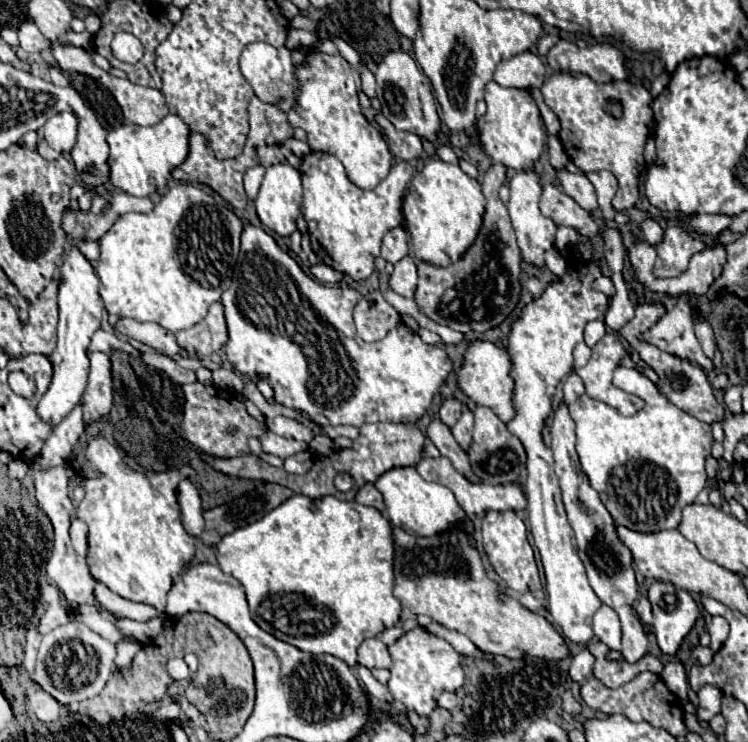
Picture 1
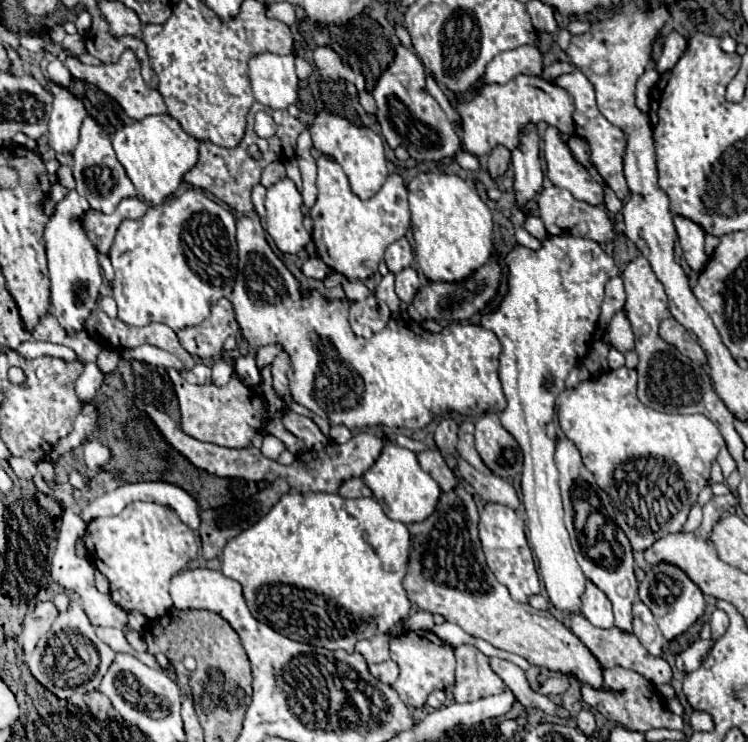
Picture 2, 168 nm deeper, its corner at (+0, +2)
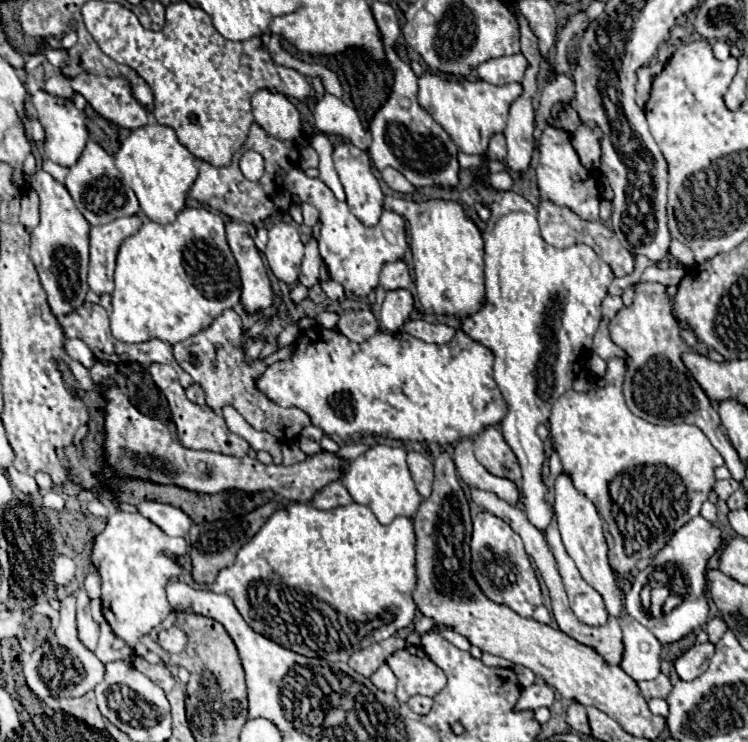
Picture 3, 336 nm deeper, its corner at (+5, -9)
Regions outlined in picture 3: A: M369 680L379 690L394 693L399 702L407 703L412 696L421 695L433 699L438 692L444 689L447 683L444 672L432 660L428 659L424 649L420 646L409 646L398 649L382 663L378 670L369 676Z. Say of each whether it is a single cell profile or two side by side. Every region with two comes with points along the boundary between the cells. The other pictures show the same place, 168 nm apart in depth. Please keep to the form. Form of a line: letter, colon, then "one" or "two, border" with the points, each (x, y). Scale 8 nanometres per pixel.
A: two, border (385, 663), (395, 675), (396, 689), (394, 693)

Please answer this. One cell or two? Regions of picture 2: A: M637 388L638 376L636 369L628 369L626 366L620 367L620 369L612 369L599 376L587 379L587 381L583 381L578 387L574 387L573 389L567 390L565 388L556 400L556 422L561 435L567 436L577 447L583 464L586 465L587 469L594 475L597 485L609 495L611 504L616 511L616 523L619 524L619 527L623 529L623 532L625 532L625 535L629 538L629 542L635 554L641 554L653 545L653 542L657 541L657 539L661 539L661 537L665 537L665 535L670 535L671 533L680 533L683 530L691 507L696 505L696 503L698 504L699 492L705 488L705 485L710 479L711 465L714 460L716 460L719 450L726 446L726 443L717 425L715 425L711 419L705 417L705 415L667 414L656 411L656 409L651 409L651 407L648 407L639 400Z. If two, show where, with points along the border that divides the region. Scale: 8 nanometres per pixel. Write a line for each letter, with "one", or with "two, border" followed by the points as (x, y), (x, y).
A: one

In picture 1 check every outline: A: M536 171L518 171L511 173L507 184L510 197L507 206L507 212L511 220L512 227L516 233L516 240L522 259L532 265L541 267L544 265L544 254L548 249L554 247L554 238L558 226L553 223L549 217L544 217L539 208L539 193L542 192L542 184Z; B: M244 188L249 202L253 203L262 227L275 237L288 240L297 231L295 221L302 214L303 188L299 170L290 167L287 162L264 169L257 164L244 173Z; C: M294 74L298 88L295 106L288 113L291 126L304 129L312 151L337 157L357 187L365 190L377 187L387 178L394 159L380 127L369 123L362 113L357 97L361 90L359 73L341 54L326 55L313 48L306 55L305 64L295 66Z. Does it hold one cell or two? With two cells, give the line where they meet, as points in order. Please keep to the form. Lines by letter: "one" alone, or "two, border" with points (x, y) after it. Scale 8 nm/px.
A: one
B: two, border (266, 170), (259, 187), (253, 203)
C: one

